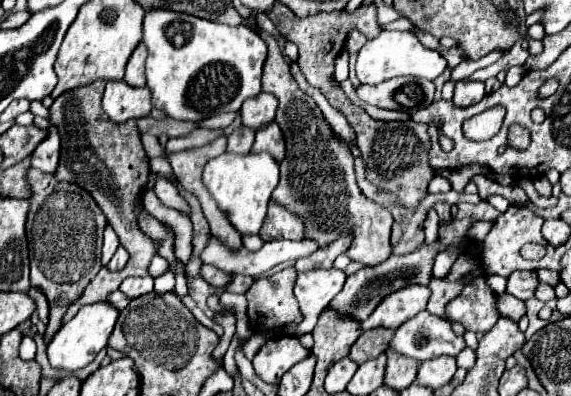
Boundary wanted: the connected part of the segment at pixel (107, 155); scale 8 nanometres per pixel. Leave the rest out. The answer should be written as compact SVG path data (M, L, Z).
M95 80L87 86L69 90L67 94L61 94L49 108L49 112L51 112L49 120L51 120L51 124L55 124L59 128L59 134L61 134L61 160L59 160L59 168L57 168L55 176L59 176L63 182L75 182L75 184L83 186L95 198L95 202L107 216L109 224L117 232L121 246L127 248L131 258L129 258L127 266L119 272L101 268L99 274L87 284L83 294L67 308L67 312L63 314L63 324L69 322L81 306L103 300L111 292L115 292L121 286L123 278L149 274L147 266L149 266L151 258L157 254L155 242L139 230L137 218L133 212L137 198L141 196L141 190L147 184L147 178L151 174L149 160L141 146L141 140L139 140L141 134L137 130L135 120L117 124L117 122L111 122L109 116L105 114L103 106L101 106L105 84L107 84L105 80Z

